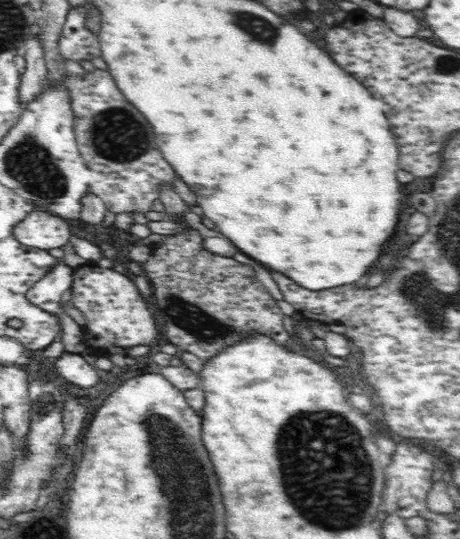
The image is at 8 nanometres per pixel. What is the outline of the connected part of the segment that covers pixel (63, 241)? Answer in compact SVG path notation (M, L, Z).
M38 208L14 227L13 233L21 245L45 251L68 244L71 234L68 221Z

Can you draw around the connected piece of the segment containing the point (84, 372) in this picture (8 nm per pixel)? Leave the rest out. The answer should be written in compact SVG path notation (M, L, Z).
M64 351L57 358L55 366L59 376L80 388L95 388L98 382L98 372L78 353Z

